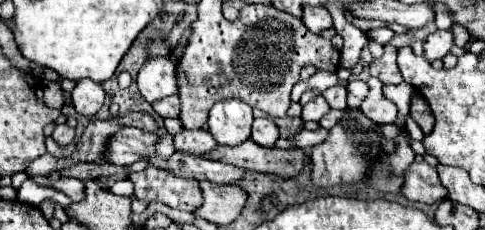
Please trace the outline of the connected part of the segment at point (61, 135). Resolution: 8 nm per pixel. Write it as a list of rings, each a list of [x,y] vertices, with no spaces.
[[[56,125],[54,133],[52,133],[52,139],[56,143],[60,143],[60,145],[72,143],[72,127],[68,127],[68,125]]]

